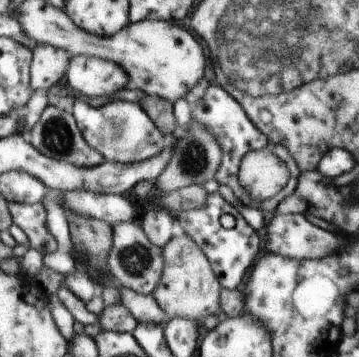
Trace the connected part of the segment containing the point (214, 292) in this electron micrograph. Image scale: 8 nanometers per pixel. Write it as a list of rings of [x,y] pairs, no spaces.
[[[179,232],[167,246],[164,246],[163,254],[165,268],[162,280],[154,290],[153,296],[168,314],[169,319],[191,318],[199,323],[203,323],[207,316],[215,316],[218,322],[226,319],[226,312],[223,312],[223,306],[221,306],[222,284],[205,250],[201,250],[201,246],[187,232]]]

